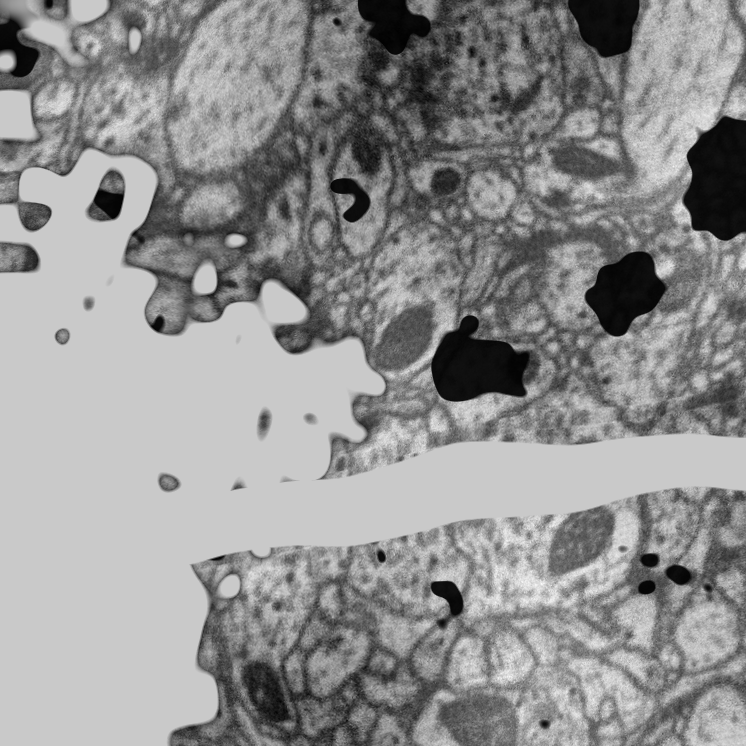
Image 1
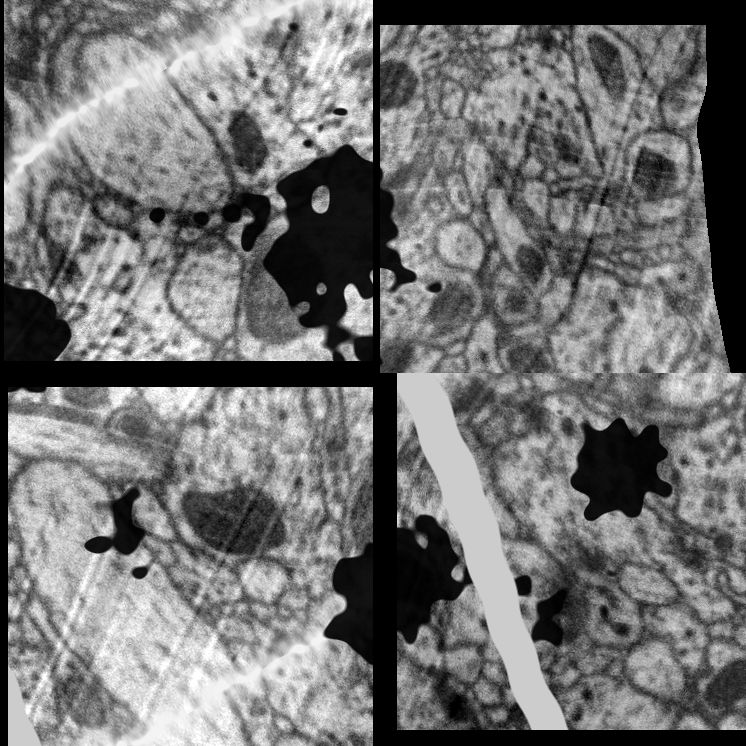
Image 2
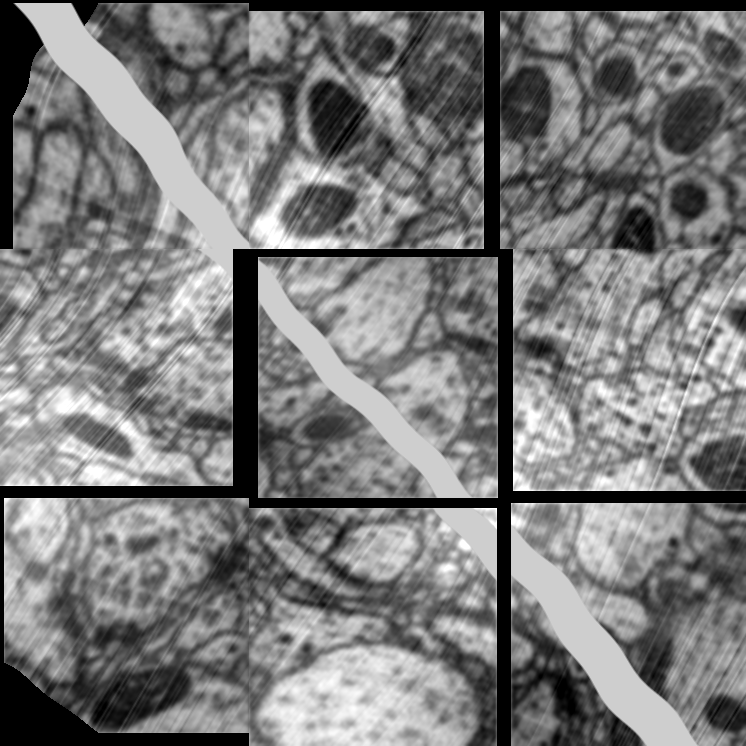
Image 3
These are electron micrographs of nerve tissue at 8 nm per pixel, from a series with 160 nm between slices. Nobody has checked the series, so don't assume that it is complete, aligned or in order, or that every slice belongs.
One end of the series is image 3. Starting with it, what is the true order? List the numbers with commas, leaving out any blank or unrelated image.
3, 1, 2

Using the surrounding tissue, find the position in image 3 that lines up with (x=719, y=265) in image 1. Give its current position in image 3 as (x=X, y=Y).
(x=79, y=330)

